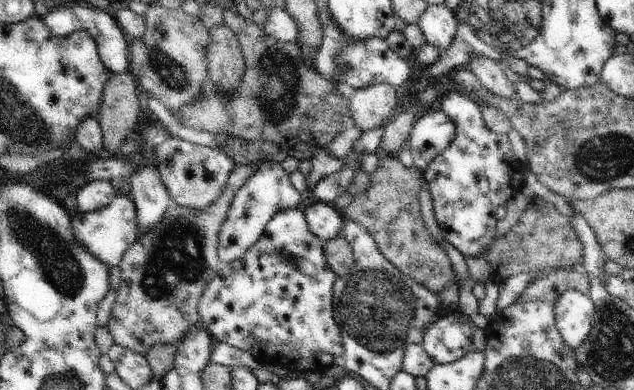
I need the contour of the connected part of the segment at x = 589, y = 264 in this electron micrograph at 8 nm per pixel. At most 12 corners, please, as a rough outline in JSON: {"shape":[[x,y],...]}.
{"shape":[[586,219],[569,223],[583,246],[581,270],[604,281],[607,261]]}

